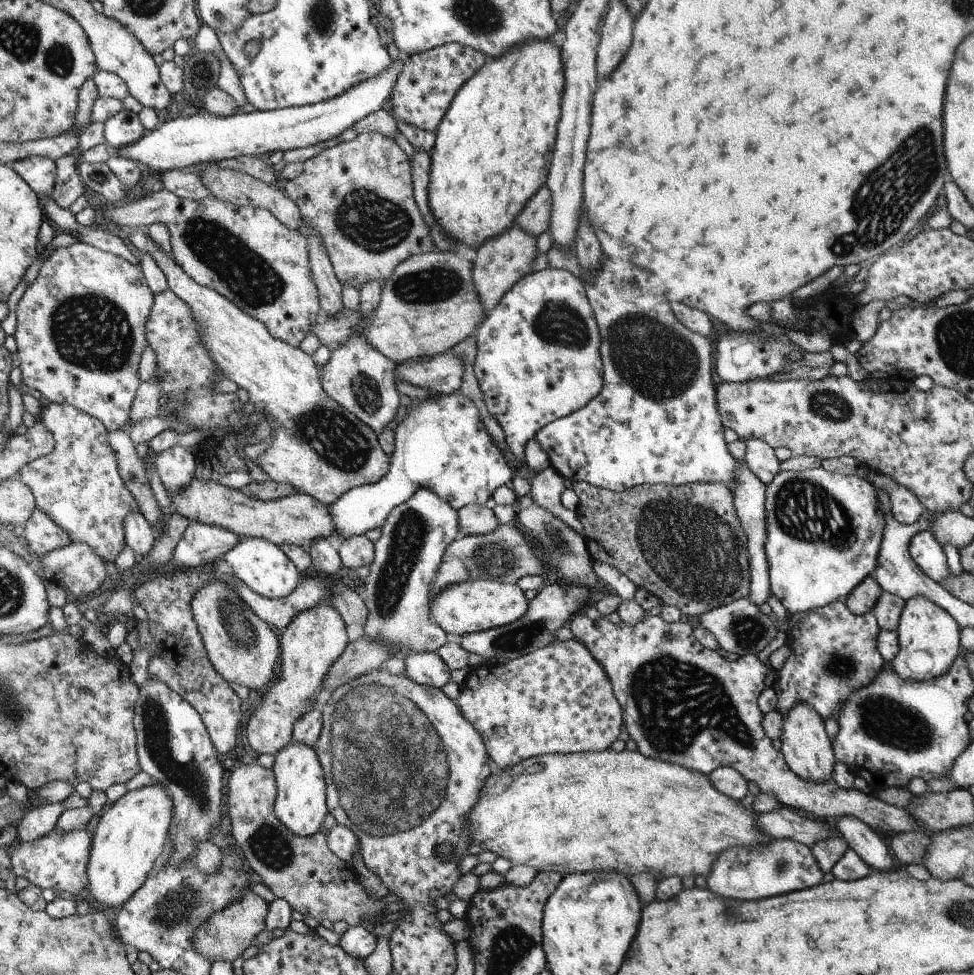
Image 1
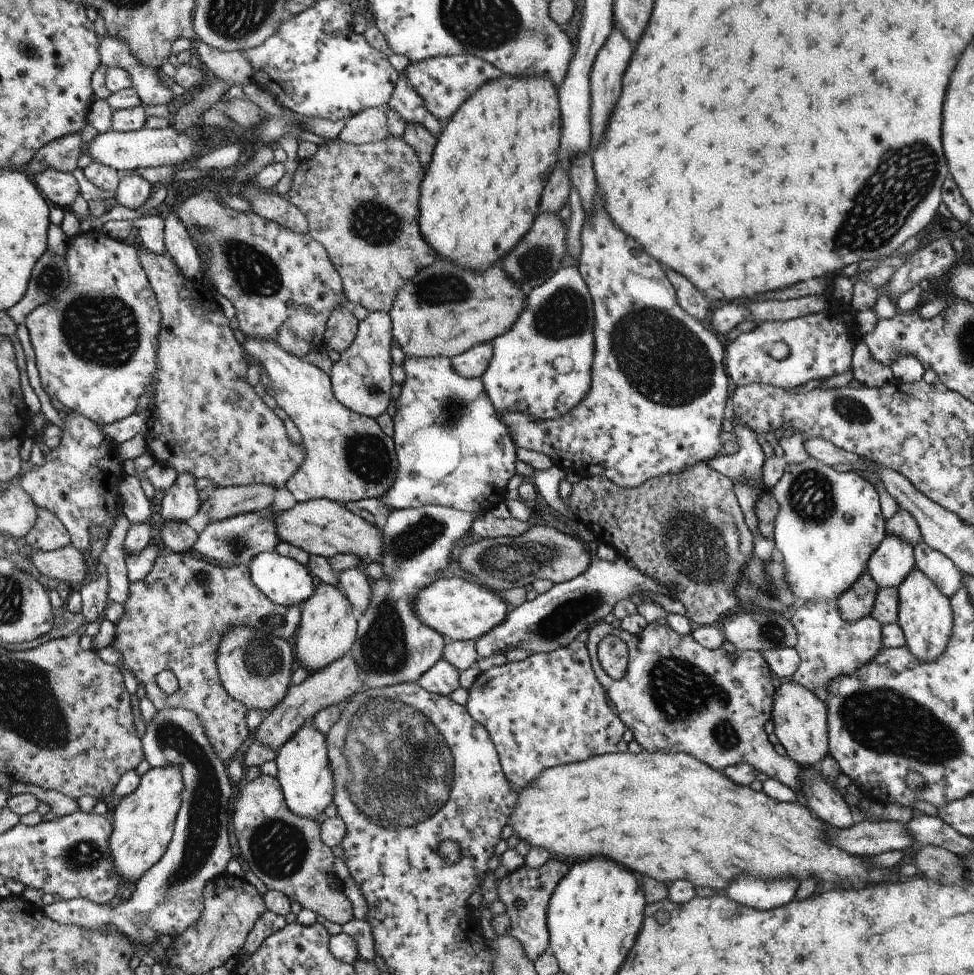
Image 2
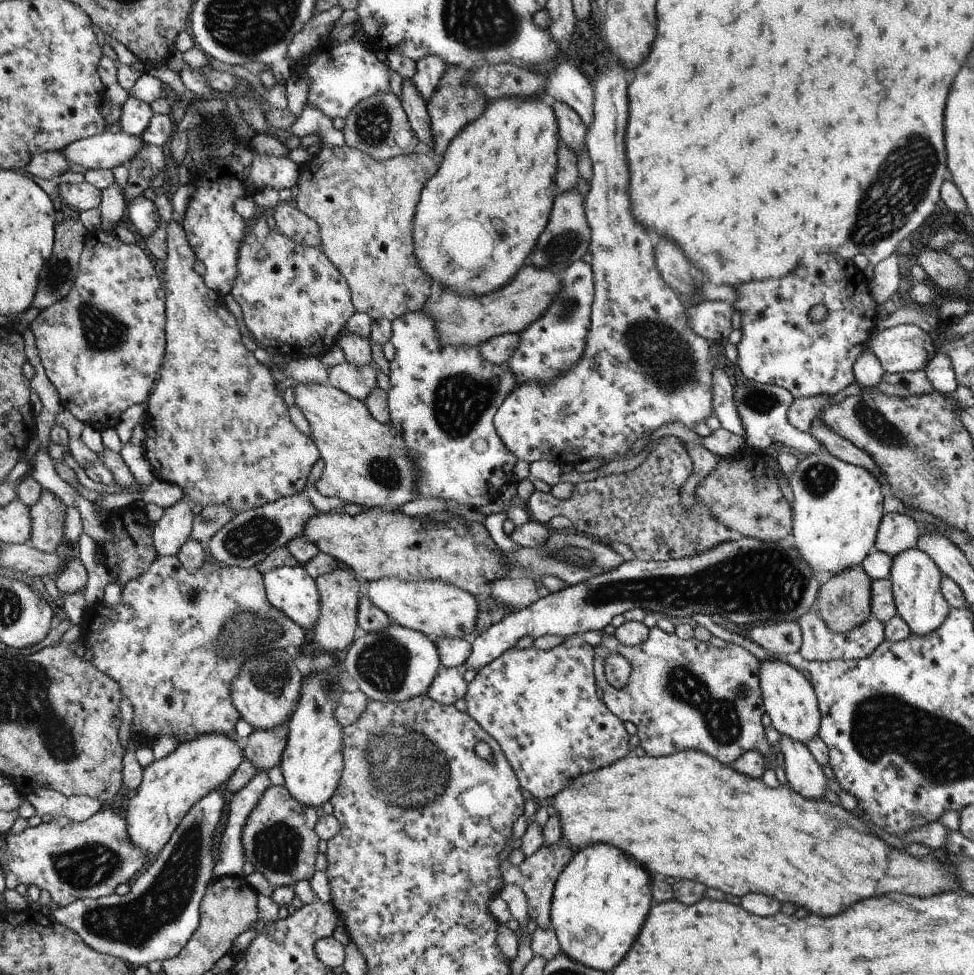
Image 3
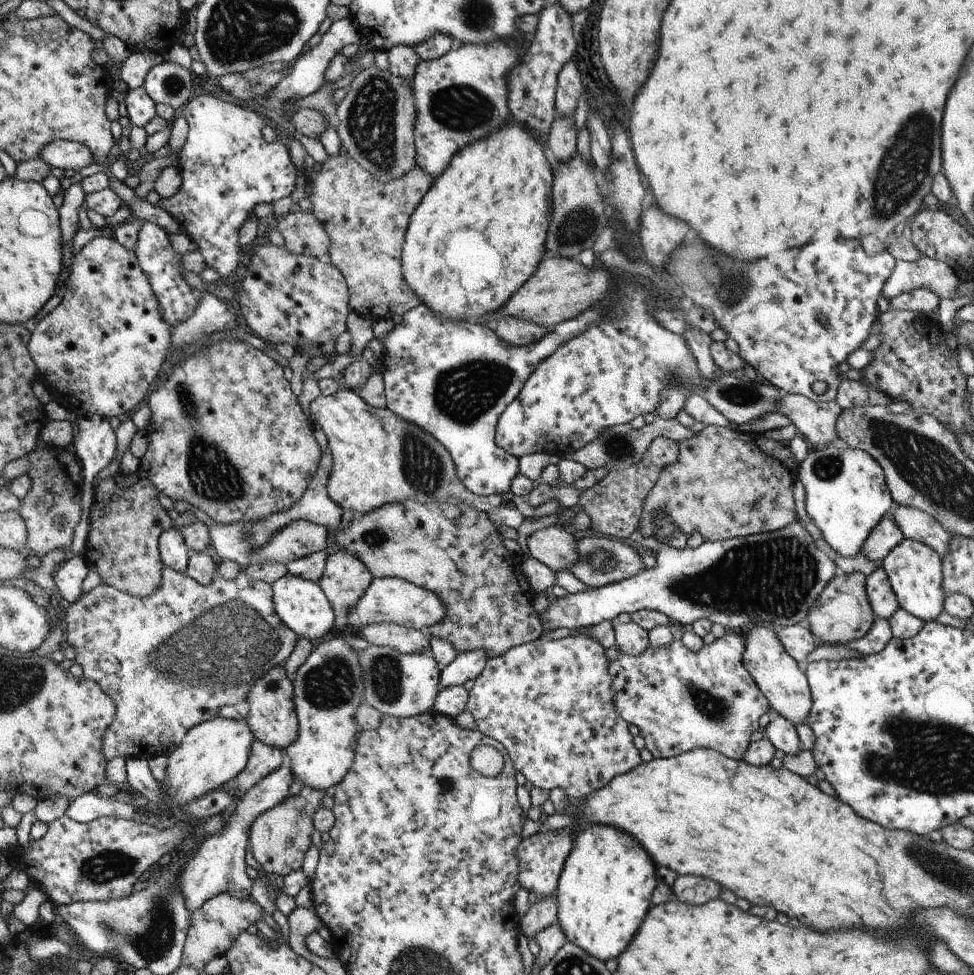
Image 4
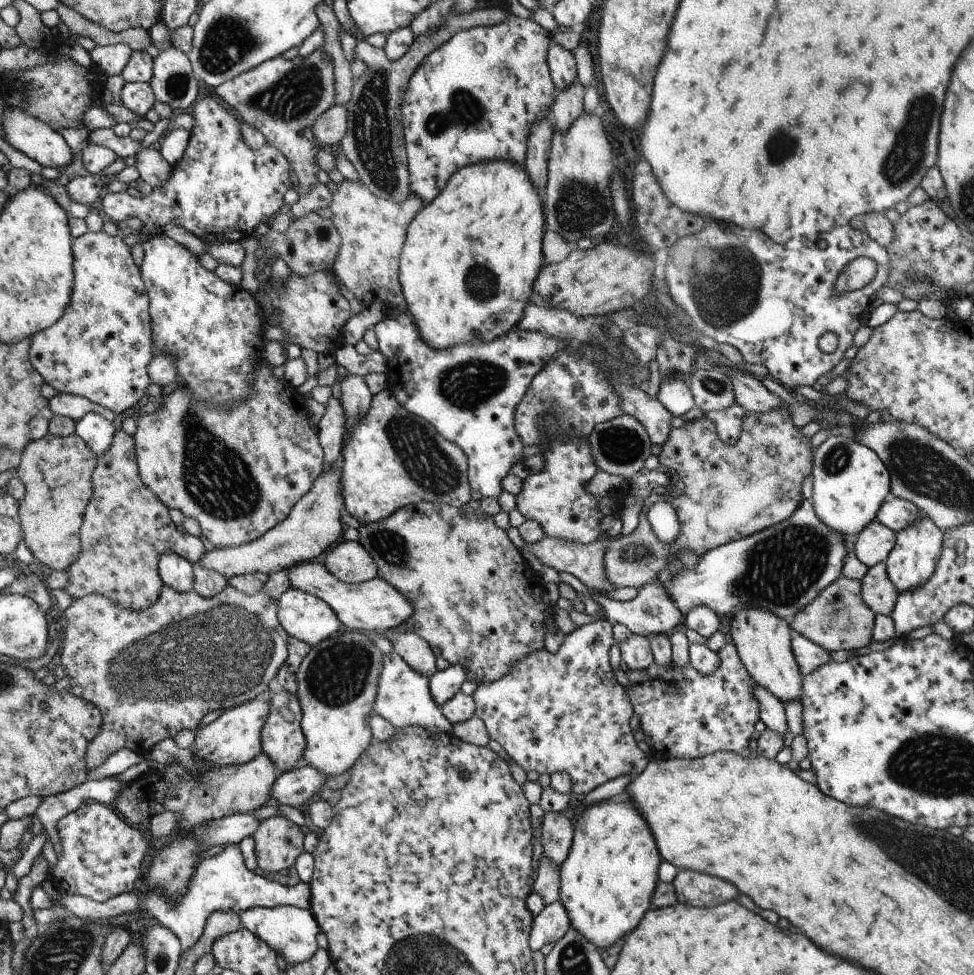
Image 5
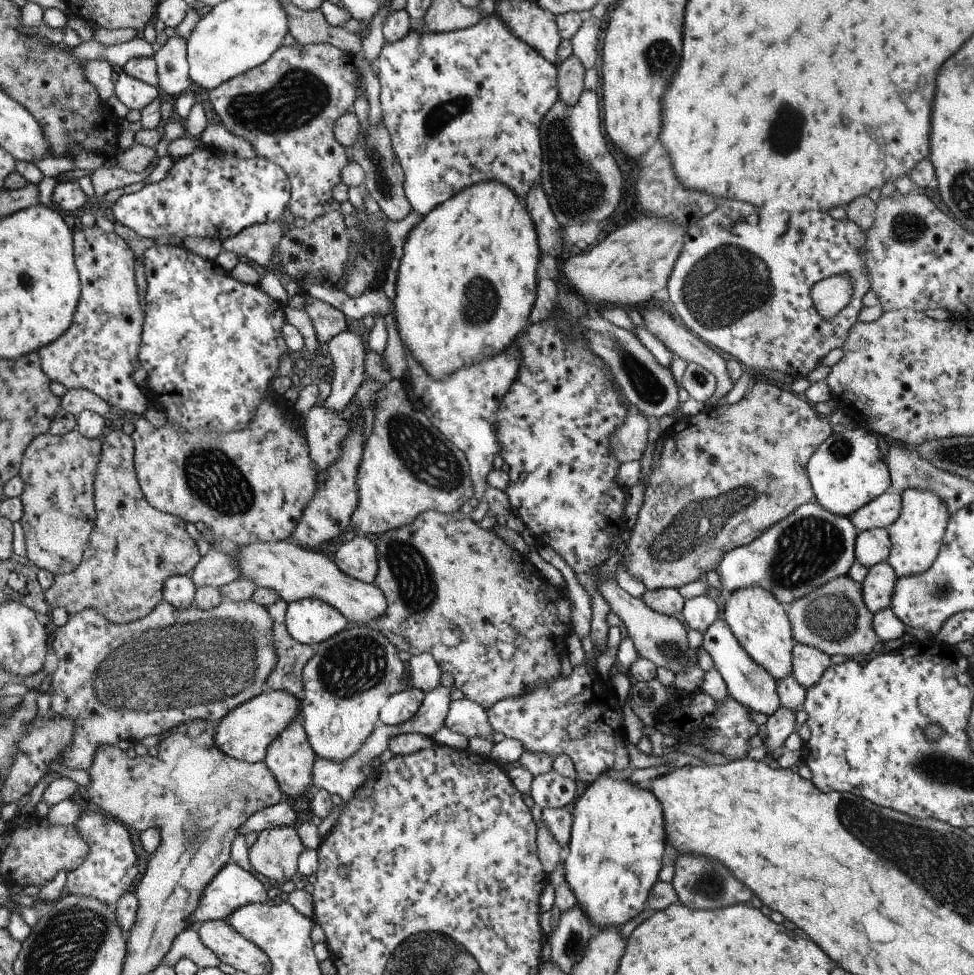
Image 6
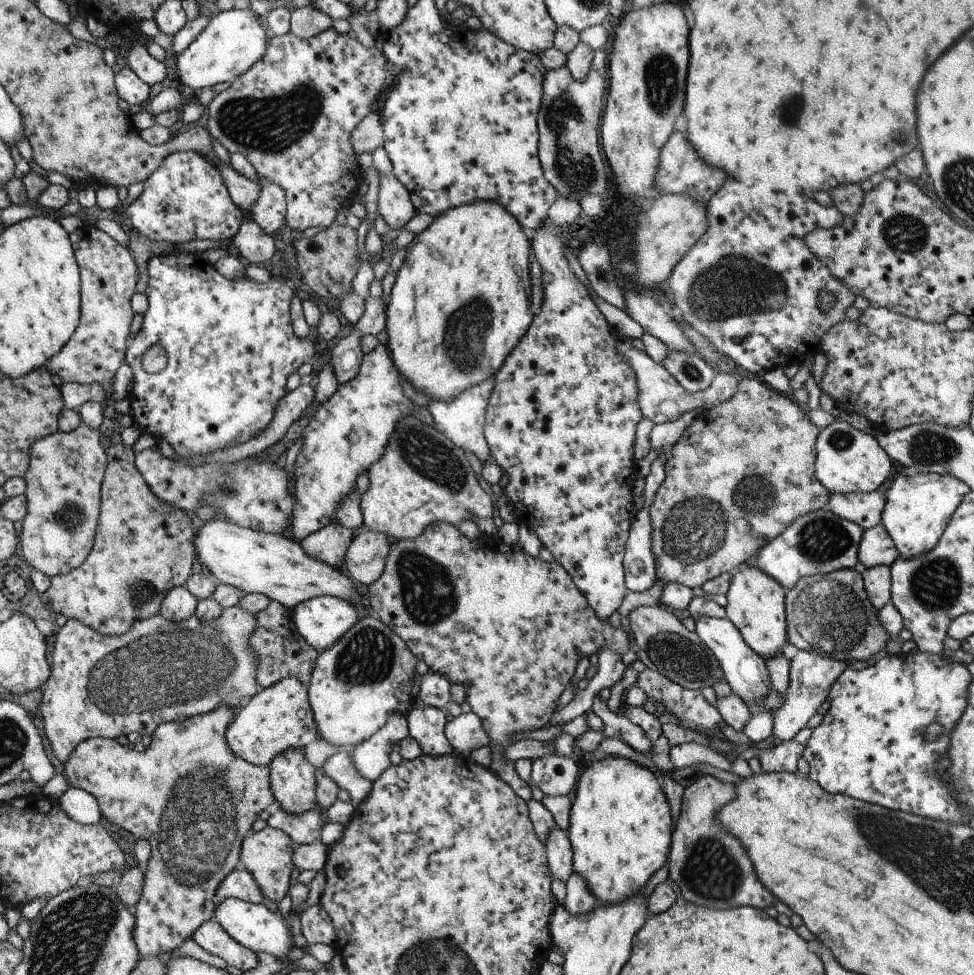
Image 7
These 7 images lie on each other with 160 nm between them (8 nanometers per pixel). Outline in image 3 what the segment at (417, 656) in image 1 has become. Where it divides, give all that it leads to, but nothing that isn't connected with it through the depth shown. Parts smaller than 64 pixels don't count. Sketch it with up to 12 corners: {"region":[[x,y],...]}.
{"region":[[451,667],[434,678],[427,696],[444,705],[465,699],[463,672]]}

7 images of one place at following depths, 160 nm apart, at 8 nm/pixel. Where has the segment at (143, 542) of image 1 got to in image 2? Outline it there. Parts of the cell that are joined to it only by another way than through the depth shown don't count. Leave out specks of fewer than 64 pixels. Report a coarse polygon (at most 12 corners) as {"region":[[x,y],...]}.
{"region":[[125,475],[122,513],[130,524],[150,524],[152,504],[140,480]]}

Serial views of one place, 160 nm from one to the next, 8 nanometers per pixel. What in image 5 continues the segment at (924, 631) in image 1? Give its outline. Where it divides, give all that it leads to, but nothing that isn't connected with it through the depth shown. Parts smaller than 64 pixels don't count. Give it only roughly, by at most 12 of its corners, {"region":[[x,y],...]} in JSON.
{"region":[[928,516],[896,533],[885,561],[899,594],[924,586],[942,553]]}

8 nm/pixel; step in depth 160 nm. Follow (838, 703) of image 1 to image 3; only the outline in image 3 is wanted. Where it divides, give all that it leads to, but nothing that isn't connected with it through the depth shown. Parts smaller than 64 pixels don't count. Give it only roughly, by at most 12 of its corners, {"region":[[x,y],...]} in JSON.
{"region":[[822,614],[798,618],[805,660],[861,660],[885,642],[885,624],[832,632]]}

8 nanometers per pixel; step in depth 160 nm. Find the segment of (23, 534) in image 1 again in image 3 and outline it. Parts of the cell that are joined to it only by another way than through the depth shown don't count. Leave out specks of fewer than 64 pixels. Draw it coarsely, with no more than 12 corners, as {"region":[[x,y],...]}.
{"region":[[43,489],[29,508],[28,543],[53,554],[64,538],[64,502]]}

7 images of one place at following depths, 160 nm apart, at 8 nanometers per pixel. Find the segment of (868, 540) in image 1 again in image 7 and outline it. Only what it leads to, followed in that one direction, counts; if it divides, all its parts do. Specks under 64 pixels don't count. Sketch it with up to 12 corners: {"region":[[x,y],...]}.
{"region":[[836,419],[817,436],[829,493],[883,490],[892,462],[876,437]]}

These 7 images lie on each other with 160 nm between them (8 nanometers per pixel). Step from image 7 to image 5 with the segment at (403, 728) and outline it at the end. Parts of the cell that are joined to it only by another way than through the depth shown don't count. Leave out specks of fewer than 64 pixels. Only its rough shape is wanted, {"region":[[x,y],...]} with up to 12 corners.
{"region":[[383,657],[373,714],[395,728],[453,733],[430,677]]}

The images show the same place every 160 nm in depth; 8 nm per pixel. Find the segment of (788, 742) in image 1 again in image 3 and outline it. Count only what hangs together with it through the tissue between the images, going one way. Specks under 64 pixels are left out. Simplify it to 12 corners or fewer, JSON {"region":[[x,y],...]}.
{"region":[[760,662],[765,714],[782,736],[808,746],[822,714],[804,674]]}

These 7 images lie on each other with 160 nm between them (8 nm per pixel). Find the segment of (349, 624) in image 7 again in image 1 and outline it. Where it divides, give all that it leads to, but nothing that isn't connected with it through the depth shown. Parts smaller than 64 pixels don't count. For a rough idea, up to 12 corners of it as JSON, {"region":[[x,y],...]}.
{"region":[[243,538],[223,559],[238,580],[271,599],[303,579],[275,543]]}

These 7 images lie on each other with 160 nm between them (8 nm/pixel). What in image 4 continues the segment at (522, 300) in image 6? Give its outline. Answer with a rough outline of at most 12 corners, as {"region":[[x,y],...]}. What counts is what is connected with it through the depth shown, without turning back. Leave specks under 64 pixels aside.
{"region":[[506,120],[434,180],[406,284],[448,320],[500,310],[544,256],[545,143]]}

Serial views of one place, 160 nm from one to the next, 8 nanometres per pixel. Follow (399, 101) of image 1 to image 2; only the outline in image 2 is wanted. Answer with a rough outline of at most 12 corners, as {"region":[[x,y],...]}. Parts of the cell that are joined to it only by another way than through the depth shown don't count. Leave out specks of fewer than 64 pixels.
{"region":[[470,54],[424,58],[403,73],[440,121],[502,71]]}

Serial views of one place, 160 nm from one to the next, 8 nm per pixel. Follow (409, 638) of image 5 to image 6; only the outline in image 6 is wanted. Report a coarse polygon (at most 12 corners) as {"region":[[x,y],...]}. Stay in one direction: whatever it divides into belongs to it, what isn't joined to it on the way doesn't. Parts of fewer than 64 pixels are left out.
{"region":[[428,652],[412,655],[409,685],[426,694],[442,671]]}

